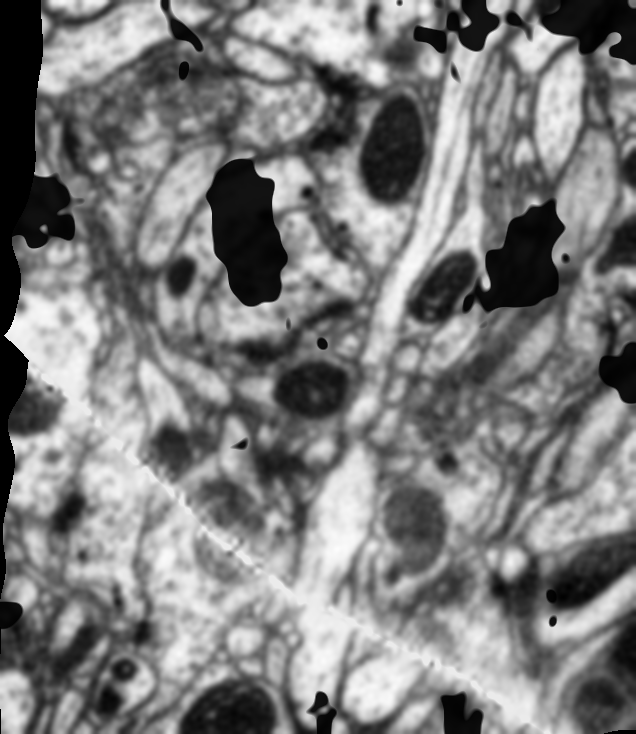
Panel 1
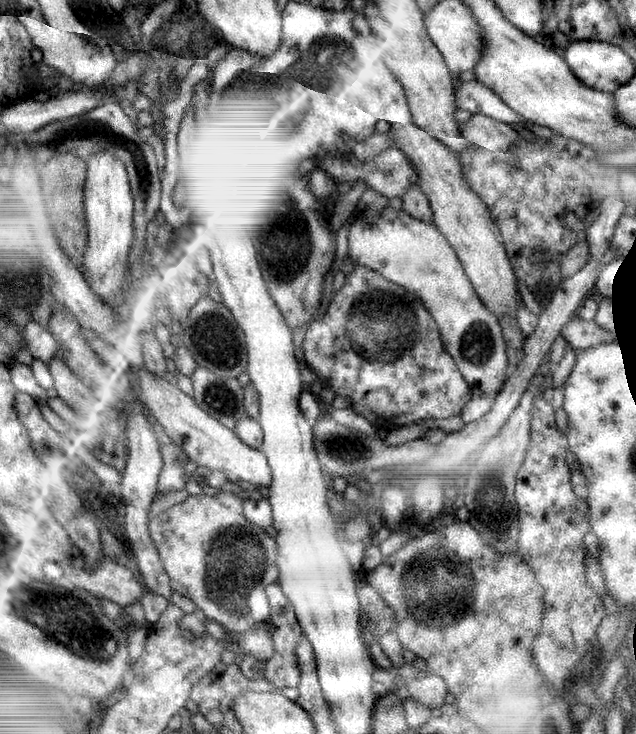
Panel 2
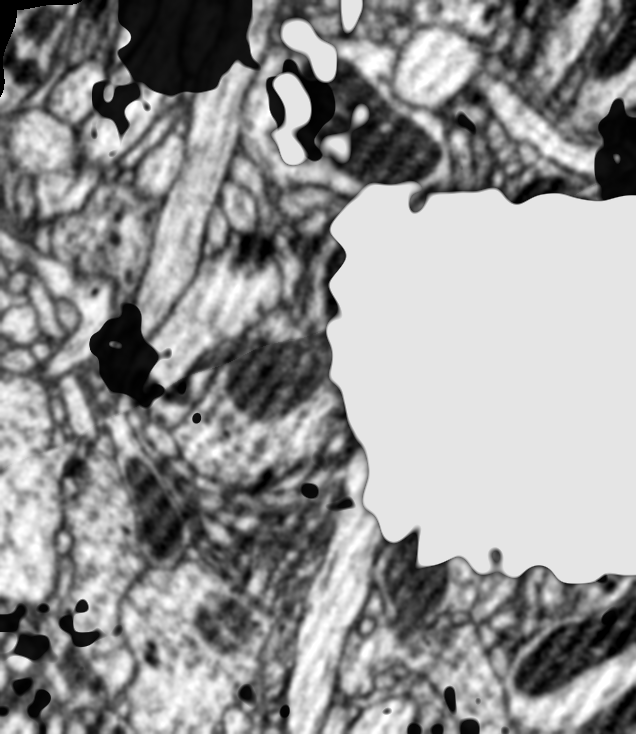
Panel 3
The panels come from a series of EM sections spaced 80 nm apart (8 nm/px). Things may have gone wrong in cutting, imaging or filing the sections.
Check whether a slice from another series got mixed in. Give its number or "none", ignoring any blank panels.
none

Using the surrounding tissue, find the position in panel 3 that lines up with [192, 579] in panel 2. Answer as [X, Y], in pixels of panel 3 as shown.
[456, 592]

